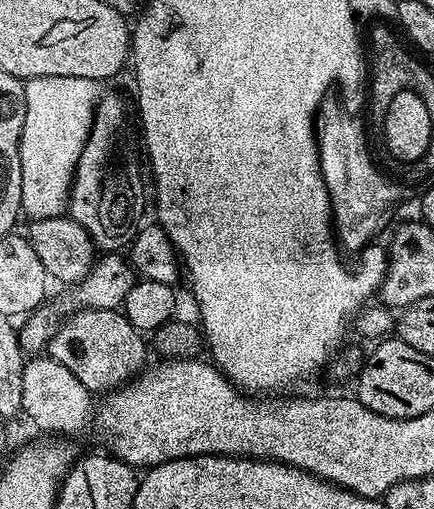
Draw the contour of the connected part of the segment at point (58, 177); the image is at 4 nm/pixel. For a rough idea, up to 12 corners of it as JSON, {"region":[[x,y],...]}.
{"region":[[24,82],[21,211],[58,218],[101,83]]}

